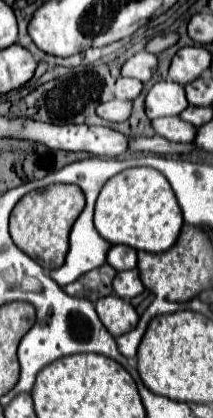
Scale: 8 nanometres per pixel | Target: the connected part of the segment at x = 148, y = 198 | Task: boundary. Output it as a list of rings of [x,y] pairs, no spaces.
[[[127,168],[107,180],[95,204],[95,228],[111,244],[125,244],[143,252],[169,250],[183,226],[183,216],[171,184],[153,168]]]

